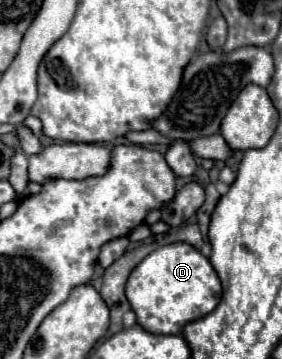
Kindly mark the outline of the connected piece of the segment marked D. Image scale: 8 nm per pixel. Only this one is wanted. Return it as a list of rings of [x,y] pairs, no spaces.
[[[184,242],[160,246],[148,254],[126,282],[126,298],[136,314],[138,326],[150,334],[180,334],[188,322],[210,314],[220,302],[222,286],[216,270],[196,248]]]

